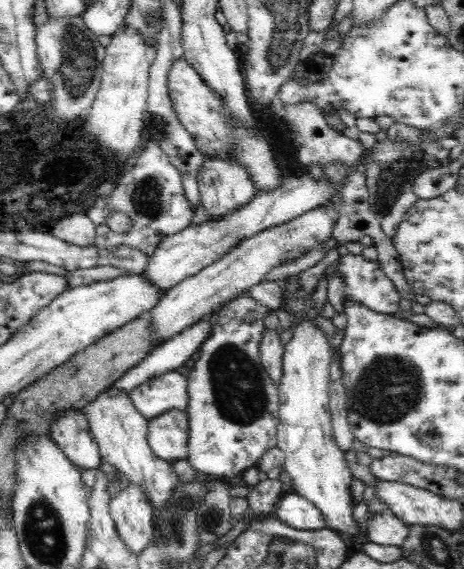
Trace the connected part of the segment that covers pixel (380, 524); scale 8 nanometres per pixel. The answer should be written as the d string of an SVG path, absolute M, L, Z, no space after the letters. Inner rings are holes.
M389 509L369 514L367 533L371 543L401 547L409 533L409 525L398 519Z

